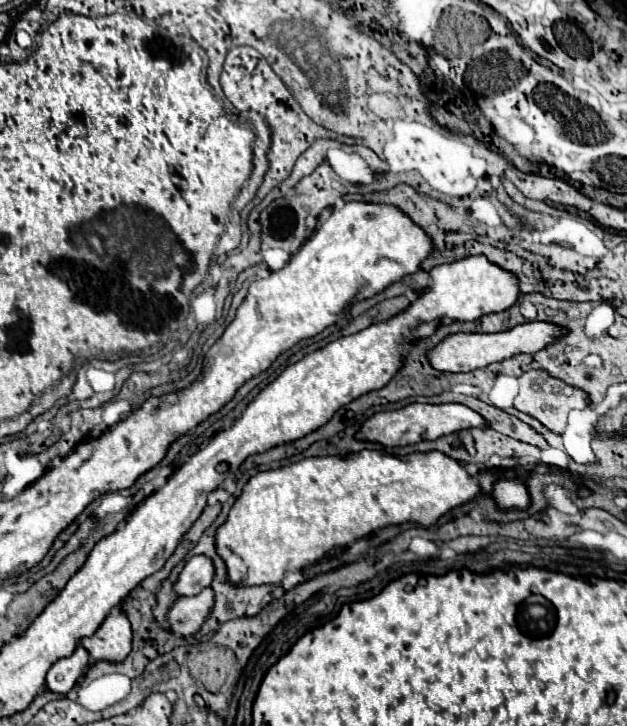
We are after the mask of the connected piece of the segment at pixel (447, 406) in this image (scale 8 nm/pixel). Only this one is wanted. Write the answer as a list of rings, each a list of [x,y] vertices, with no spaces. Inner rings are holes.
[[[409,403],[403,409],[397,411],[381,411],[375,413],[371,419],[365,421],[361,431],[357,433],[357,439],[365,441],[375,441],[385,447],[401,447],[401,445],[411,445],[419,443],[423,439],[439,439],[449,433],[457,433],[459,429],[471,429],[471,427],[483,427],[487,421],[473,409],[461,403],[441,403],[441,405],[429,405],[429,403]]]

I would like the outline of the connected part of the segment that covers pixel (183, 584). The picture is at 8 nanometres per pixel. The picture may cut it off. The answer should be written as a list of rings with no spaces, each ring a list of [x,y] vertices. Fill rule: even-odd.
[[[193,555],[185,569],[181,571],[177,583],[175,583],[175,593],[177,595],[197,595],[201,593],[205,587],[211,585],[215,577],[215,567],[211,557],[205,555]]]

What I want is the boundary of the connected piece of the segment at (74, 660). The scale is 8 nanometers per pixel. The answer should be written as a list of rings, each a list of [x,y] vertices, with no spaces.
[[[77,647],[71,657],[63,657],[51,665],[47,671],[47,689],[53,693],[69,693],[77,679],[83,675],[83,671],[89,665],[89,651],[85,647]]]

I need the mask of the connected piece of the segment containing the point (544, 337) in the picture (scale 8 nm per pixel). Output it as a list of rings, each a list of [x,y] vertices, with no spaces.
[[[543,321],[523,323],[503,333],[457,333],[457,335],[443,339],[435,349],[431,349],[429,361],[437,371],[451,371],[451,373],[473,371],[479,367],[487,367],[495,361],[503,361],[507,357],[519,355],[519,353],[537,353],[539,349],[551,345],[551,341],[559,337],[559,333],[563,333],[563,329],[559,329],[557,325],[547,325]]]

